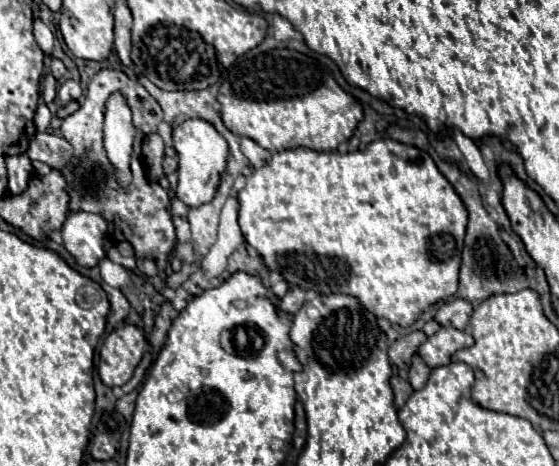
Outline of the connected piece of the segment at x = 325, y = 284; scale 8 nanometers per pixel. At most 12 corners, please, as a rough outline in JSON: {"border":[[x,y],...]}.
{"border":[[425,150],[275,152],[239,192],[289,286],[403,328],[469,212]]}

